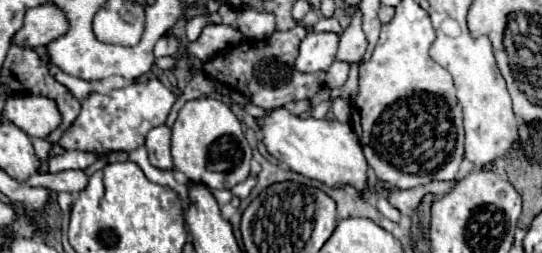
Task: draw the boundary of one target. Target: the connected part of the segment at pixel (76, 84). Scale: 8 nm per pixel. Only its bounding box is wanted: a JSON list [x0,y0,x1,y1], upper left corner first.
[50,64,92,102]

